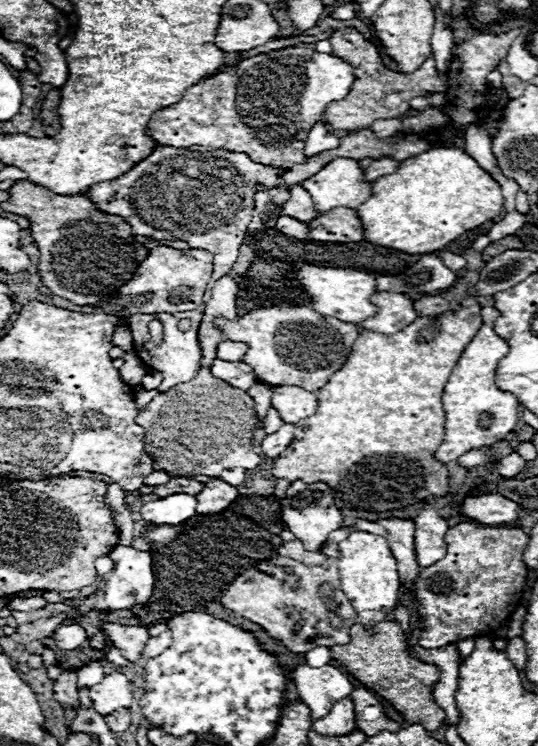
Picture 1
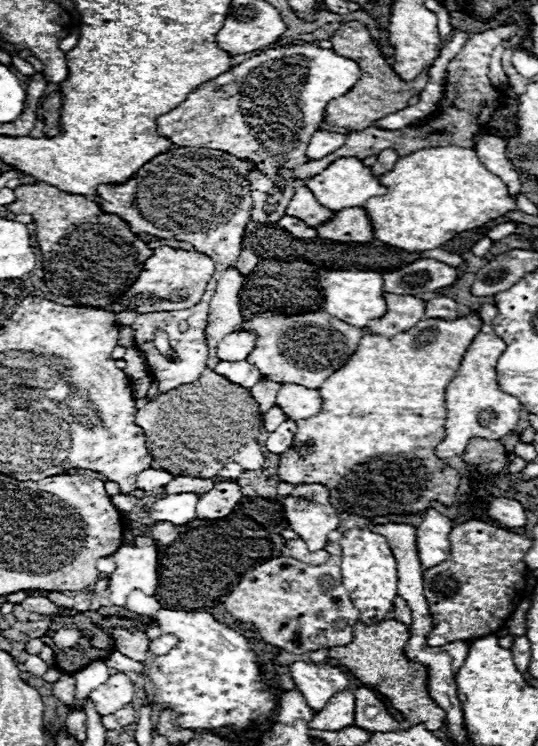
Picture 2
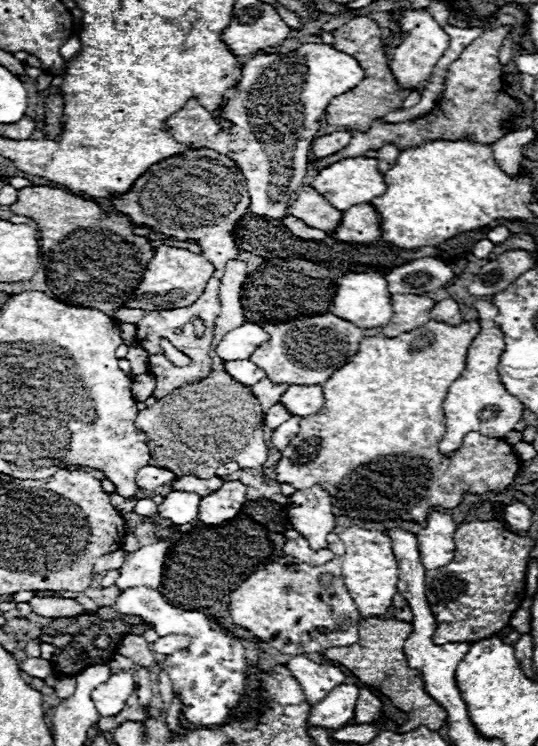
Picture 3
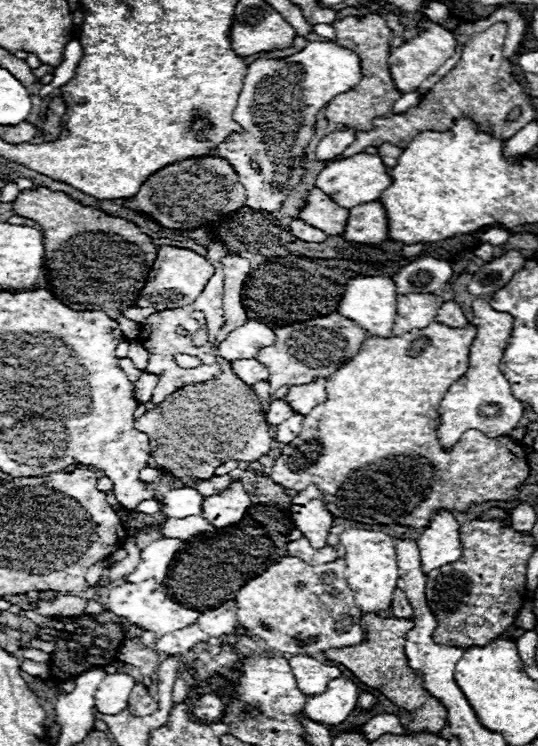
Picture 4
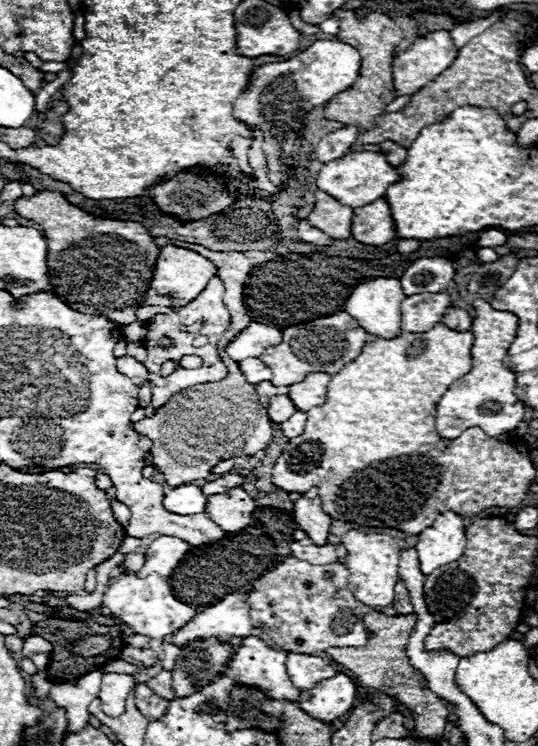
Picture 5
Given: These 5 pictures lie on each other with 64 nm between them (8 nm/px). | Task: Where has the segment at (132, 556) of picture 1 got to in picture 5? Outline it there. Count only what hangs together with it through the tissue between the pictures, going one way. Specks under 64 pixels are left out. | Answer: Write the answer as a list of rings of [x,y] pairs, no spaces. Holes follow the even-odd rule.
[[[160,536],[156,538],[148,550],[144,552],[144,566],[138,570],[138,576],[158,574],[162,578],[168,578],[172,570],[178,566],[178,562],[190,552],[190,544],[176,538],[176,536]]]

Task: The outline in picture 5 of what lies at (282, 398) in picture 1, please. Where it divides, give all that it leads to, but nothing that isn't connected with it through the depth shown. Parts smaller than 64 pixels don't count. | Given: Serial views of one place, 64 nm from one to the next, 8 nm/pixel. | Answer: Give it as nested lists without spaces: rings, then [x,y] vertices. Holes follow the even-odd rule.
[[[312,372],[306,376],[304,382],[290,386],[290,400],[294,402],[296,410],[308,412],[314,406],[320,406],[326,402],[326,394],[328,394],[328,382],[330,382],[330,374],[322,374],[322,372]]]

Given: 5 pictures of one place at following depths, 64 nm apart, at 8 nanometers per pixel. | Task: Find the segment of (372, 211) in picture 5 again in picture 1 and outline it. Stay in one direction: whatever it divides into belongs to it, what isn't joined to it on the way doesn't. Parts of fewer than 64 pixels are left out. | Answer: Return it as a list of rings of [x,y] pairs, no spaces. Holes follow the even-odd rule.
[[[336,208],[336,212],[324,212],[312,222],[308,222],[308,240],[320,240],[320,242],[360,242],[364,240],[362,222],[352,208]]]

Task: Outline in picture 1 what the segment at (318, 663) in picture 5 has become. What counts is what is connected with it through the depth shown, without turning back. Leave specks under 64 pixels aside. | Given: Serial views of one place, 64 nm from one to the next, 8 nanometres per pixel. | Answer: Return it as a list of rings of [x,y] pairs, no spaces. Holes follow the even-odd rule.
[[[300,664],[292,672],[292,680],[302,702],[310,708],[312,722],[326,716],[336,700],[348,698],[354,690],[350,680],[334,666],[312,668]]]

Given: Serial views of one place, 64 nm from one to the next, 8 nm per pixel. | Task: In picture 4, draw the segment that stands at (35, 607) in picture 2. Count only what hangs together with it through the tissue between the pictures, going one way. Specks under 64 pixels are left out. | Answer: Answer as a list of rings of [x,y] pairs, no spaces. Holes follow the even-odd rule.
[[[58,596],[54,600],[36,600],[36,610],[42,616],[80,616],[84,614],[86,600],[76,596]]]

